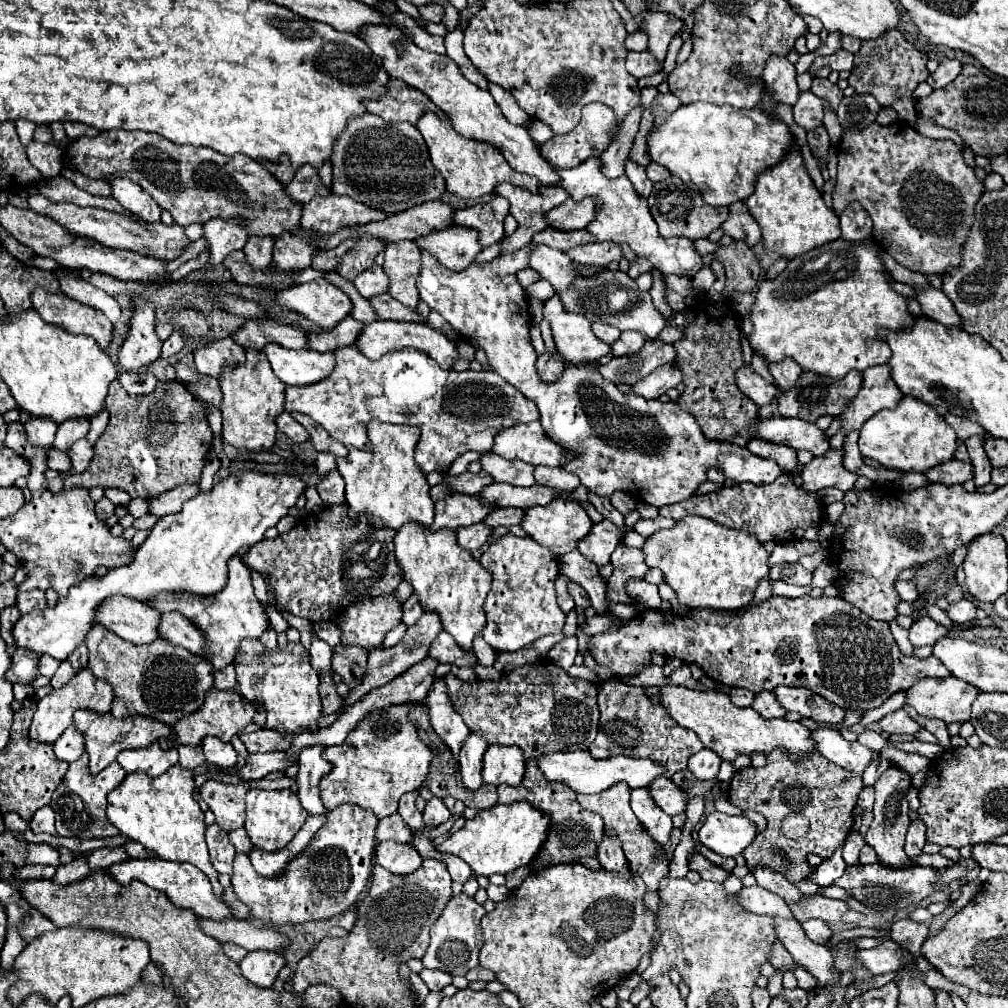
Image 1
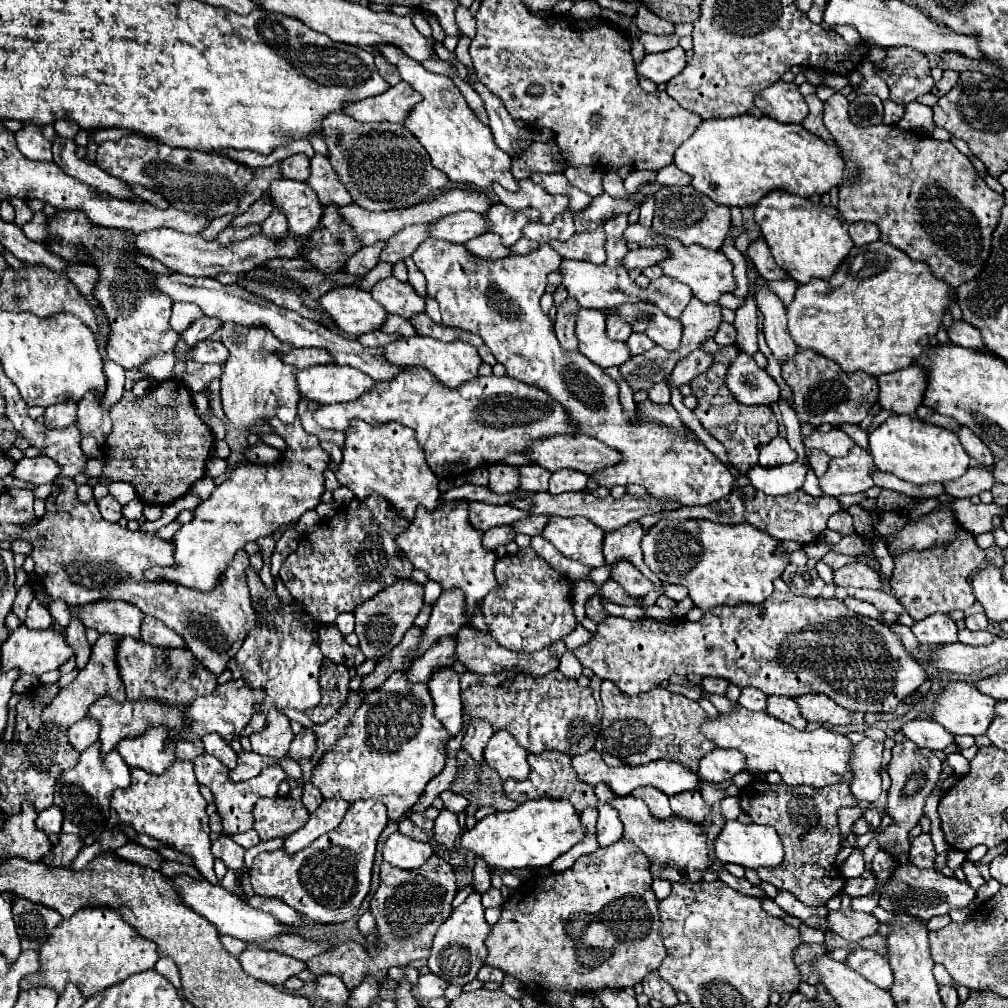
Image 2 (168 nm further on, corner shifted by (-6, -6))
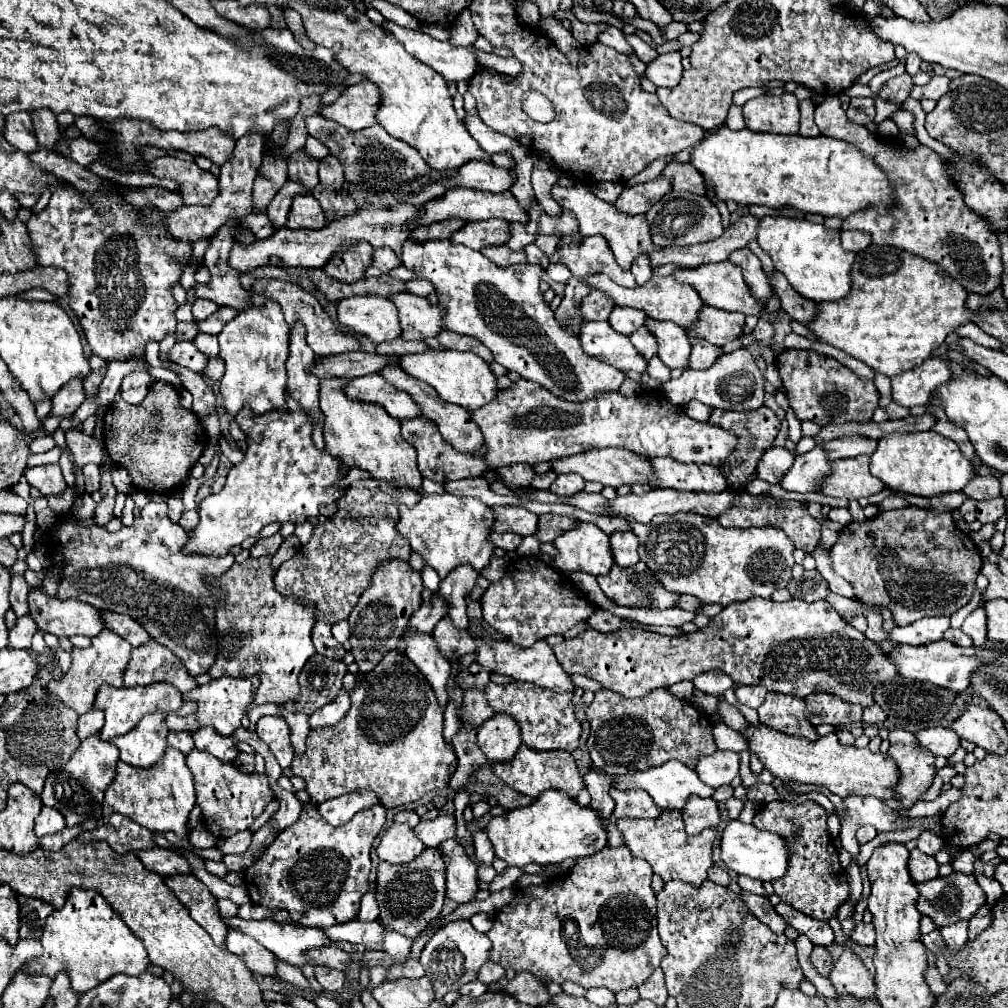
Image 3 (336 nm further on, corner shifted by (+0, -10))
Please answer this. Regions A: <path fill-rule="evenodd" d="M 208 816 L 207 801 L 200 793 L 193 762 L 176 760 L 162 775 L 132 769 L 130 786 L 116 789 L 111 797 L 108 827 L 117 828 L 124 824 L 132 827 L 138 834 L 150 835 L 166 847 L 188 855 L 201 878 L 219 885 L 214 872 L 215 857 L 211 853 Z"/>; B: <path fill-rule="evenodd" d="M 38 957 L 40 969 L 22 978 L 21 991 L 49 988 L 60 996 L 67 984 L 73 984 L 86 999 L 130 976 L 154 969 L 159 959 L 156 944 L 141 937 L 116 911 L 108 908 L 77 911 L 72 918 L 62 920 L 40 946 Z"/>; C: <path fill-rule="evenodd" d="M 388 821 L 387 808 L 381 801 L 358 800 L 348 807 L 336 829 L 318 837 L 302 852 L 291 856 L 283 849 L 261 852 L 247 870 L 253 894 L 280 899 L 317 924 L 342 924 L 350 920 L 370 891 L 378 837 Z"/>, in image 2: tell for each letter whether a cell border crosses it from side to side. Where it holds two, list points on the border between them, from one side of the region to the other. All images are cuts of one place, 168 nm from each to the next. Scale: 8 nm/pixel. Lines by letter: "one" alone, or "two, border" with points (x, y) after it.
A: one
B: one
C: one

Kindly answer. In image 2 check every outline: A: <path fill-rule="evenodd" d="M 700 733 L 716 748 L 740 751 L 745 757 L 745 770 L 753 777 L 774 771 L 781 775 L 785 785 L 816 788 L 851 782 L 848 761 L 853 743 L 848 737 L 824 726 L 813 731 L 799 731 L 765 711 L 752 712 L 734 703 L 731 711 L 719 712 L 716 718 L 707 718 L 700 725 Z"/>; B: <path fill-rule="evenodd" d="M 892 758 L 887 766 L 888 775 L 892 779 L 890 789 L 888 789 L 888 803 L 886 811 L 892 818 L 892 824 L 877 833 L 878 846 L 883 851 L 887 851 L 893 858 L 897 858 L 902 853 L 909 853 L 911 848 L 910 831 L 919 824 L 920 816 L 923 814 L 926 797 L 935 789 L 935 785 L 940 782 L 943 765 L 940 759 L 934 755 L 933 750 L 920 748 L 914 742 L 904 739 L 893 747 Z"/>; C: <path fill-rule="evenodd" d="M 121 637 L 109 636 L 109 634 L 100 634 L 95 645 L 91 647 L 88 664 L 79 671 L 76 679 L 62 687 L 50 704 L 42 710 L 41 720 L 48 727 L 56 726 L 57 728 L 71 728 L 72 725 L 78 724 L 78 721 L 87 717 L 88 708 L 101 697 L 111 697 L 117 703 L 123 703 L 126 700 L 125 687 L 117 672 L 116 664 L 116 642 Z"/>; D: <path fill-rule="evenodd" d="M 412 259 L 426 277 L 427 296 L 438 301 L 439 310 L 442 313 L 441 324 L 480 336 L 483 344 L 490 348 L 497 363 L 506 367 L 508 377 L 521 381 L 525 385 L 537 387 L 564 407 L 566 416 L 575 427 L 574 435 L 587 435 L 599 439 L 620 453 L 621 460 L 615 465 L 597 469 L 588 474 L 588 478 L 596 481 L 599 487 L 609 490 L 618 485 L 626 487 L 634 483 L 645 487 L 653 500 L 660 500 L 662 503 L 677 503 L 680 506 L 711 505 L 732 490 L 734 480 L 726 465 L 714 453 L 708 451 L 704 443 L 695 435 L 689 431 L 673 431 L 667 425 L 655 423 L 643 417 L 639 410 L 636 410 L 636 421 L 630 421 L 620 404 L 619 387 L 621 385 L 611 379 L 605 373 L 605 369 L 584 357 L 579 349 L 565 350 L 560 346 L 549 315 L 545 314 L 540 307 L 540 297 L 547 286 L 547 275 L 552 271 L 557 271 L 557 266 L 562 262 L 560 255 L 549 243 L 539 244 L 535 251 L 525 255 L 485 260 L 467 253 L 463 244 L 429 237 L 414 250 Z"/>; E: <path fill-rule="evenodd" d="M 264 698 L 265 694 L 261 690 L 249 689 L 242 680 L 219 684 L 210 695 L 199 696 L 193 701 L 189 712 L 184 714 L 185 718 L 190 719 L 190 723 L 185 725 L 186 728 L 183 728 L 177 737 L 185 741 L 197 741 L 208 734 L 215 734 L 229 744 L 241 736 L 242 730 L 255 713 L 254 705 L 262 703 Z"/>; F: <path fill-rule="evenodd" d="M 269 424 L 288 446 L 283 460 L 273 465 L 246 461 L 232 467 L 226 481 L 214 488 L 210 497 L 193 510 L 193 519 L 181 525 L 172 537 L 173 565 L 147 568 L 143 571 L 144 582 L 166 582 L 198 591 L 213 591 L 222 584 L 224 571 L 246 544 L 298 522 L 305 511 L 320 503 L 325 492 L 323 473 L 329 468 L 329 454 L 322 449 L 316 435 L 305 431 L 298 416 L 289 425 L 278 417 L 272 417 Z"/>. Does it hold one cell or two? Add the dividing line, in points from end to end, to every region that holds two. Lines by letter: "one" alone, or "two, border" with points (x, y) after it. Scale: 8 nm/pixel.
A: one
B: one
C: one
D: one
E: one
F: one

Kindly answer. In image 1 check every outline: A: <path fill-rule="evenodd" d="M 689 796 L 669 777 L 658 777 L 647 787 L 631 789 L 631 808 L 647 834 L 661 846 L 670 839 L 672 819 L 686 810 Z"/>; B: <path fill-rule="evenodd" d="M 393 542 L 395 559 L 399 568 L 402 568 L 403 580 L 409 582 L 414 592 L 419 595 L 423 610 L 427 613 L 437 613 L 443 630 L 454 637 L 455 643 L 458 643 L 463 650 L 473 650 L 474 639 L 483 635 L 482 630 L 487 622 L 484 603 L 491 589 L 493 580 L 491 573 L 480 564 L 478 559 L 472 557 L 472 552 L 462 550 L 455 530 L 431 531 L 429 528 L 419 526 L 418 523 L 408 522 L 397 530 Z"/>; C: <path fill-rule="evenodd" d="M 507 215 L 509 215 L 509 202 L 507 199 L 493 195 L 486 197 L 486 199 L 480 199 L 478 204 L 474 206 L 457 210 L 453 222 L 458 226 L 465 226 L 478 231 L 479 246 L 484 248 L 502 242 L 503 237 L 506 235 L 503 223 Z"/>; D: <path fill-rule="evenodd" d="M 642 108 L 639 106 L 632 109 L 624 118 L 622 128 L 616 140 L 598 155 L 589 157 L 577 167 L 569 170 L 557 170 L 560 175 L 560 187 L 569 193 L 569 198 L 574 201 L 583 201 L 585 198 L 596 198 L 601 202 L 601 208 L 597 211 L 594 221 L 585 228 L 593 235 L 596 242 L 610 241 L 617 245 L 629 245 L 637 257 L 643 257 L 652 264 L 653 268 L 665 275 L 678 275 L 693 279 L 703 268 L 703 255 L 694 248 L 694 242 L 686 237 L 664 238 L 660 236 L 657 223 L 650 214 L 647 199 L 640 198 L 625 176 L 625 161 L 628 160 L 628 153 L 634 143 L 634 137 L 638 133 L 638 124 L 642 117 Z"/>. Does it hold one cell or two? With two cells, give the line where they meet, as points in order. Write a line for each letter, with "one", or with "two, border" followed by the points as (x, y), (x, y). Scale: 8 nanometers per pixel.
A: two, border (648, 786), (650, 796), (670, 818)
B: one
C: one
D: two, border (598, 157), (600, 169), (604, 174), (609, 177), (624, 176)

